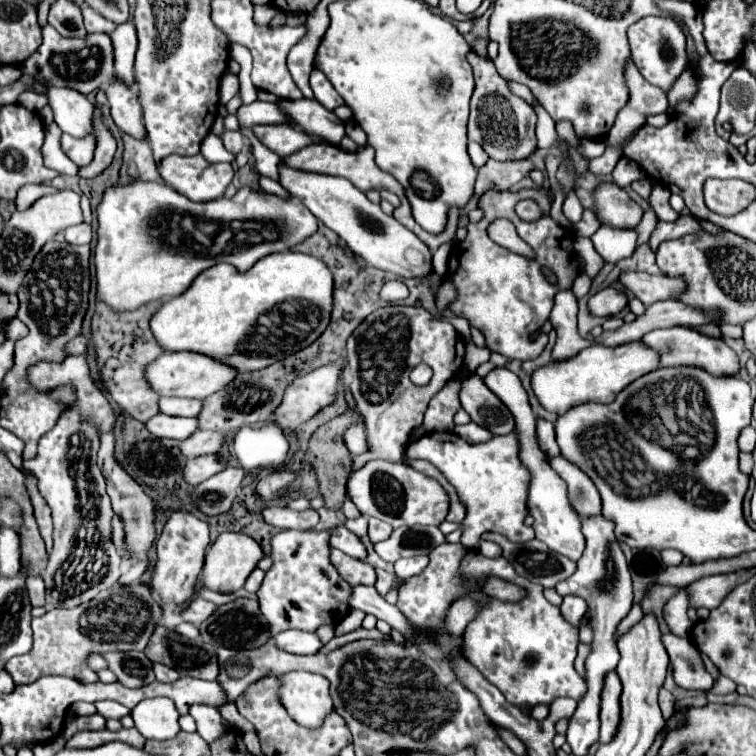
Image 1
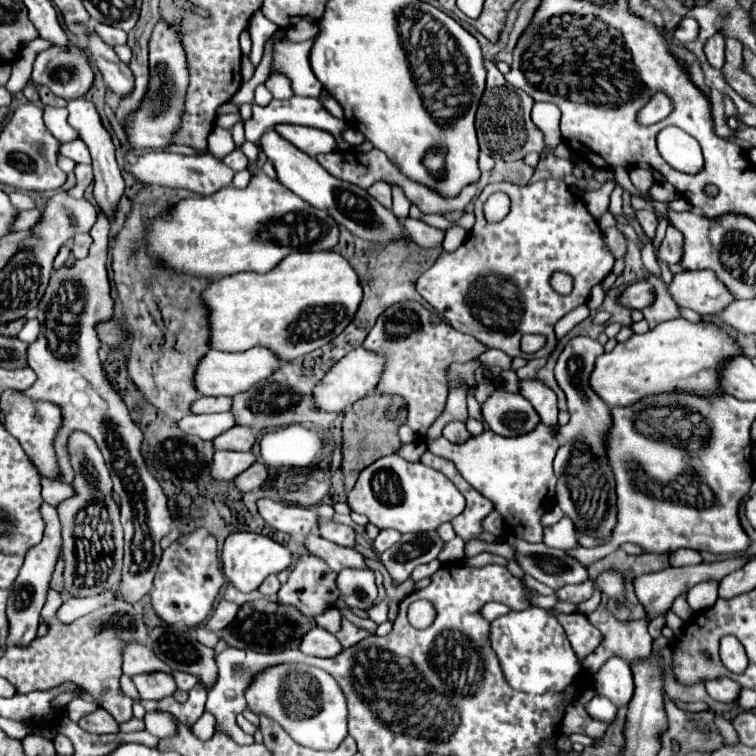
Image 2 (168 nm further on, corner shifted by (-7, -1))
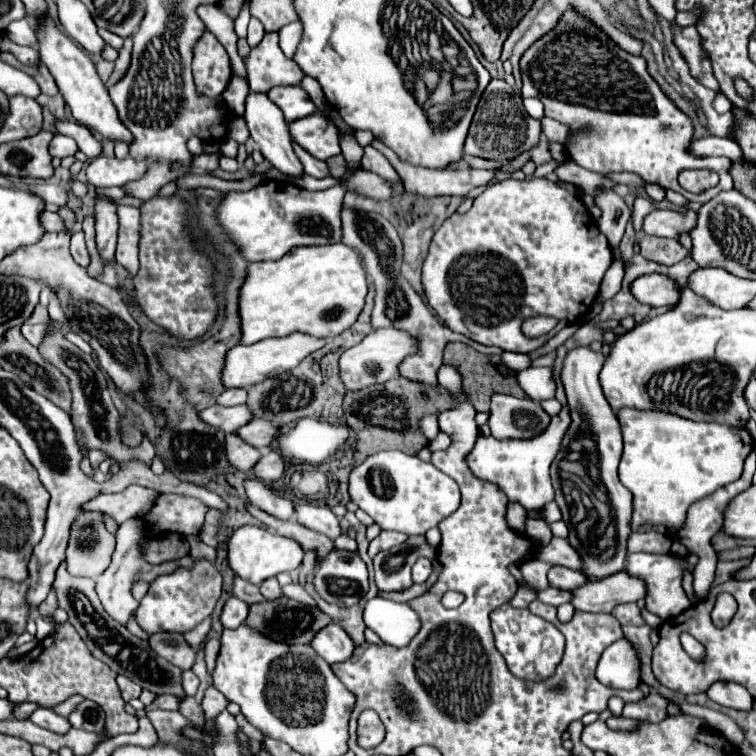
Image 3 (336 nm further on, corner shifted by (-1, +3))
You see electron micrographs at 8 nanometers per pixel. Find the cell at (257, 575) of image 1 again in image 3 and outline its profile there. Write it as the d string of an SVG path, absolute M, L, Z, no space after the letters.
M275 577L265 579L259 587L261 587L261 593L265 595L265 599L275 599L275 597L281 597L281 587L279 587L279 583L277 583L277 579L275 579Z

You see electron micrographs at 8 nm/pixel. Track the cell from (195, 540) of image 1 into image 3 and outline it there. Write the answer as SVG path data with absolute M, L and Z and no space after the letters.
M195 559L193 567L189 569L179 567L173 573L159 575L155 581L151 581L147 595L141 599L137 607L137 623L147 633L157 631L187 633L213 613L213 607L221 597L221 583L223 577L217 571L215 563L209 559Z

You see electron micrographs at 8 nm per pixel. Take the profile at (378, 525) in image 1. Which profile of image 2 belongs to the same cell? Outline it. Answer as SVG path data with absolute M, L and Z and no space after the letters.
M383 529L383 531L377 535L377 539L375 539L375 551L377 551L377 553L383 553L385 549L393 547L399 539L401 539L401 533L397 533L397 531L393 531L393 529Z

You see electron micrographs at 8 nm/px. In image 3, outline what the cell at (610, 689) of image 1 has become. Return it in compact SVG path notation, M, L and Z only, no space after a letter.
M623 637L603 651L597 665L597 679L613 689L635 689L639 687L639 669L637 653Z

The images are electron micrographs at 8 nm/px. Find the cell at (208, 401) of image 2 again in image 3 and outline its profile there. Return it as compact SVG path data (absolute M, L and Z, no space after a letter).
M225 389L217 395L217 405L241 405L247 399L245 389Z

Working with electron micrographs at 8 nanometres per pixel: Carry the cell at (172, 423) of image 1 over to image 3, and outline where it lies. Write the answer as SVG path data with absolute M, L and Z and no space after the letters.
M213 405L213 407L207 407L205 411L201 411L199 417L207 425L211 425L223 433L235 433L235 429L239 429L241 425L251 421L251 413L247 413L247 405L235 405L235 407Z

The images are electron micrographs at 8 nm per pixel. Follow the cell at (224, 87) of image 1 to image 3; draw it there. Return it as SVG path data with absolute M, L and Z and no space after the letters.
M251 91L247 95L247 105L245 105L245 119L247 119L247 127L251 131L253 141L259 145L263 157L277 169L281 171L287 179L295 181L299 177L303 177L303 165L297 159L293 145L291 145L291 135L287 133L287 123L283 119L283 113L277 109L277 105L265 95L265 93L255 93Z

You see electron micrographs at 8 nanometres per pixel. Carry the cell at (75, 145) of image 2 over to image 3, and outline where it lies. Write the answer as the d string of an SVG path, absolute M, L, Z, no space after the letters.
M55 135L53 141L51 141L51 145L49 145L49 151L51 151L53 157L63 159L67 155L75 155L79 151L79 147L77 147L75 139L65 137L65 135Z

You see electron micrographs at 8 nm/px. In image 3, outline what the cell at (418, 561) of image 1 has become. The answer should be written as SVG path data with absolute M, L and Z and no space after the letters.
M419 559L415 565L413 565L413 583L425 583L427 577L431 575L433 567L431 567L431 561L429 559Z

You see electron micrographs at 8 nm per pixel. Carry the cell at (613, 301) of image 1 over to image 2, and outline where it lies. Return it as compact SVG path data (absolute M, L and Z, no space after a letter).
M639 281L629 285L623 295L619 297L619 303L629 309L645 309L655 301L655 289L647 281Z

